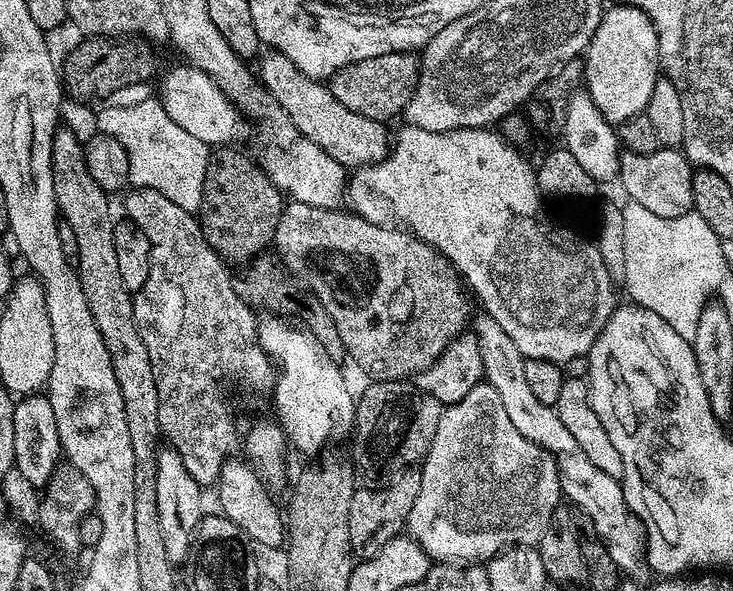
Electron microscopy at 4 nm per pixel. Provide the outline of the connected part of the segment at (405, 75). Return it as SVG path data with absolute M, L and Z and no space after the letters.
M387 52L337 68L330 77L330 87L334 98L346 106L346 110L371 120L389 122L403 113L416 89L419 76L420 65L412 52Z

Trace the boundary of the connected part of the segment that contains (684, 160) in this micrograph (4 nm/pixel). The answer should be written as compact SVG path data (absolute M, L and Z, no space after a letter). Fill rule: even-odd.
M662 146L656 152L636 156L632 152L624 152L620 158L620 175L618 184L624 187L627 199L633 204L646 206L650 214L658 214L658 218L678 218L689 215L693 211L692 206L692 173L693 165L683 151L672 146Z

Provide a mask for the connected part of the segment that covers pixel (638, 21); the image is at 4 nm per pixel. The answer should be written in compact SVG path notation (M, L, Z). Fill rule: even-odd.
M620 2L617 8L612 8L600 17L600 25L588 42L584 61L583 83L594 106L608 119L608 123L619 126L632 116L639 116L647 109L650 94L654 91L654 82L658 79L658 34L650 22L648 15L642 10L631 8L627 2Z

